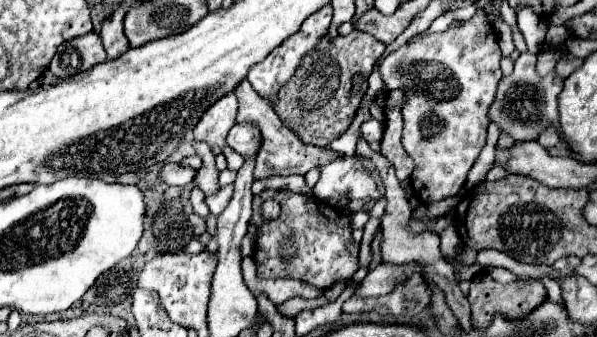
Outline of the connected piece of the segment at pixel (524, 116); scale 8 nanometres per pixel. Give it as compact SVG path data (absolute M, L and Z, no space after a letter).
M524 52L518 56L518 60L514 62L514 70L510 76L502 78L494 96L494 102L488 110L488 118L492 122L498 124L500 132L508 134L514 142L530 142L530 140L538 140L540 134L552 126L558 134L562 144L568 148L566 138L562 136L560 130L560 116L558 116L558 94L562 92L564 86L564 78L556 74L556 70L552 70L546 76L538 76L536 74L536 54Z

